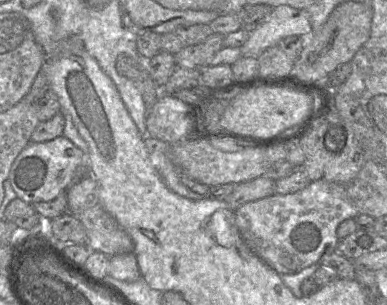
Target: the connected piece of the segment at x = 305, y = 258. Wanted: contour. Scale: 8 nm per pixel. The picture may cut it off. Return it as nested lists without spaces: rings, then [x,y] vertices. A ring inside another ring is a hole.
[[[311,181],[306,188],[295,193],[273,194],[241,205],[234,213],[243,242],[280,275],[295,274],[310,265],[317,264],[324,254],[336,251],[339,242],[336,234],[338,225],[346,219],[355,219],[359,215],[357,209],[346,199],[346,187],[346,184],[341,183]]]

